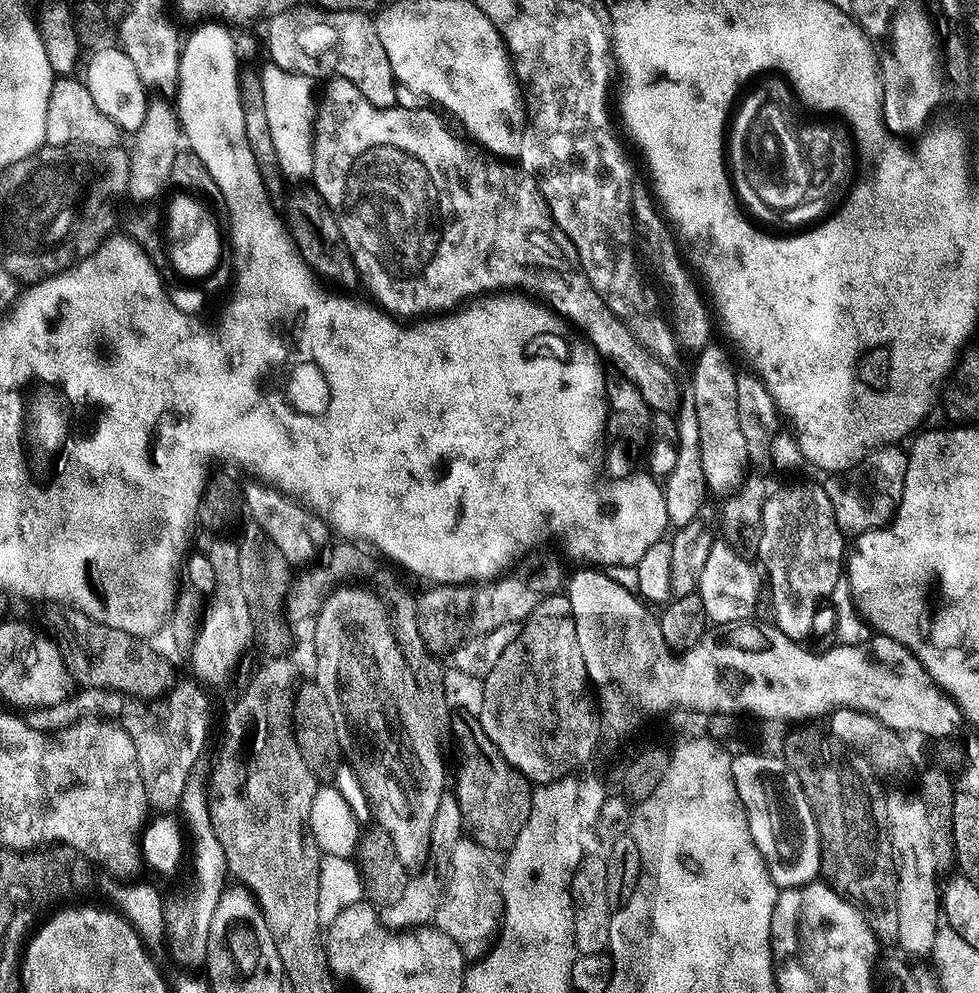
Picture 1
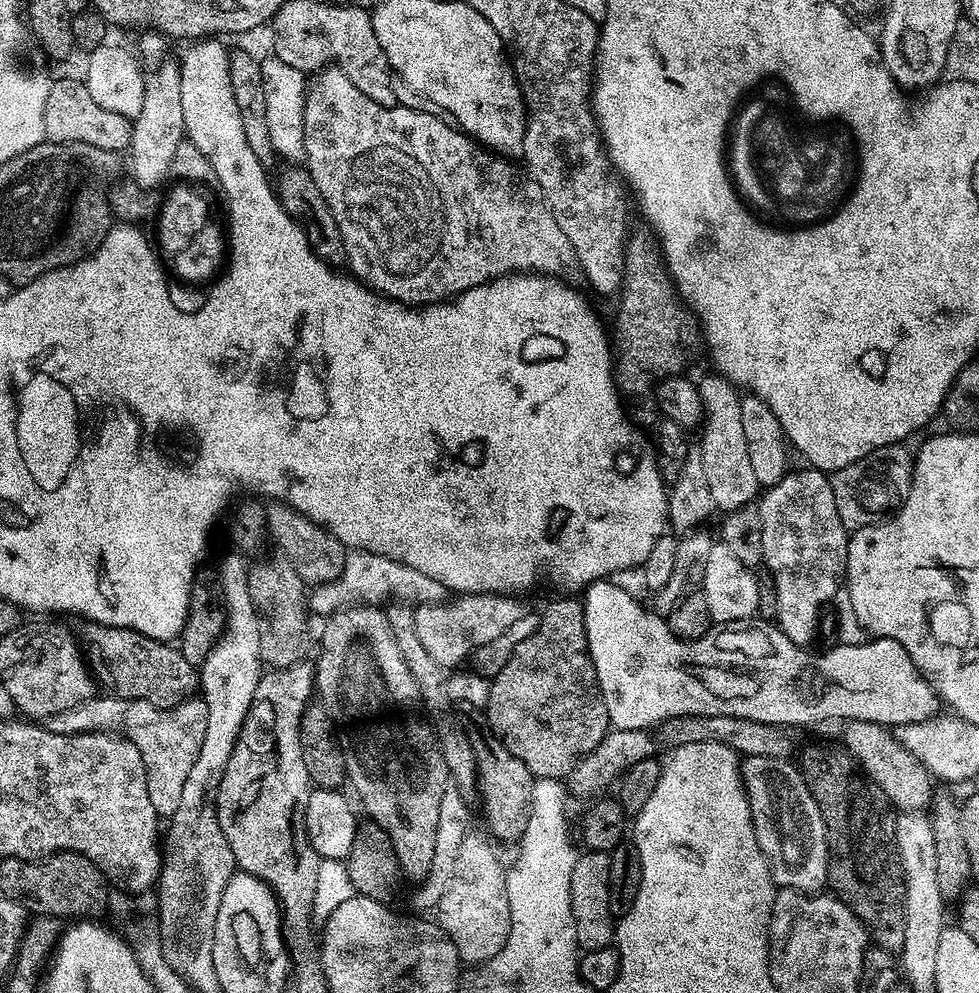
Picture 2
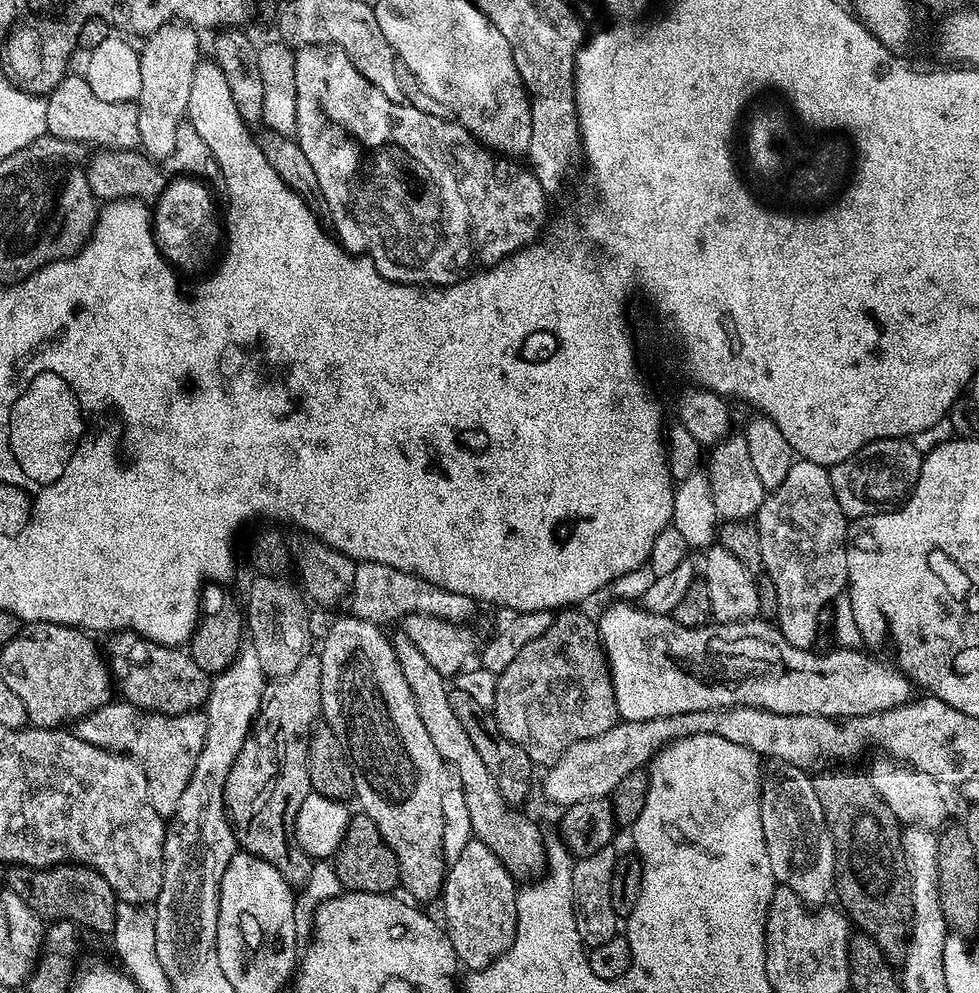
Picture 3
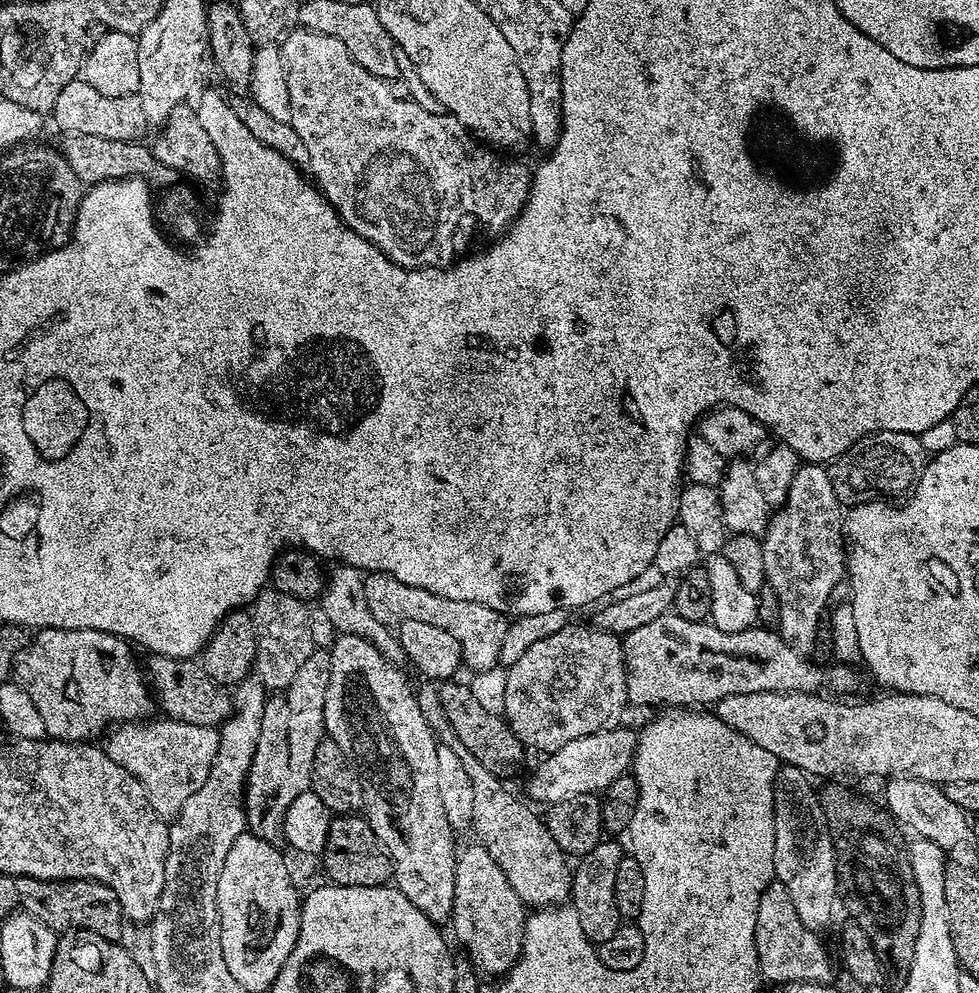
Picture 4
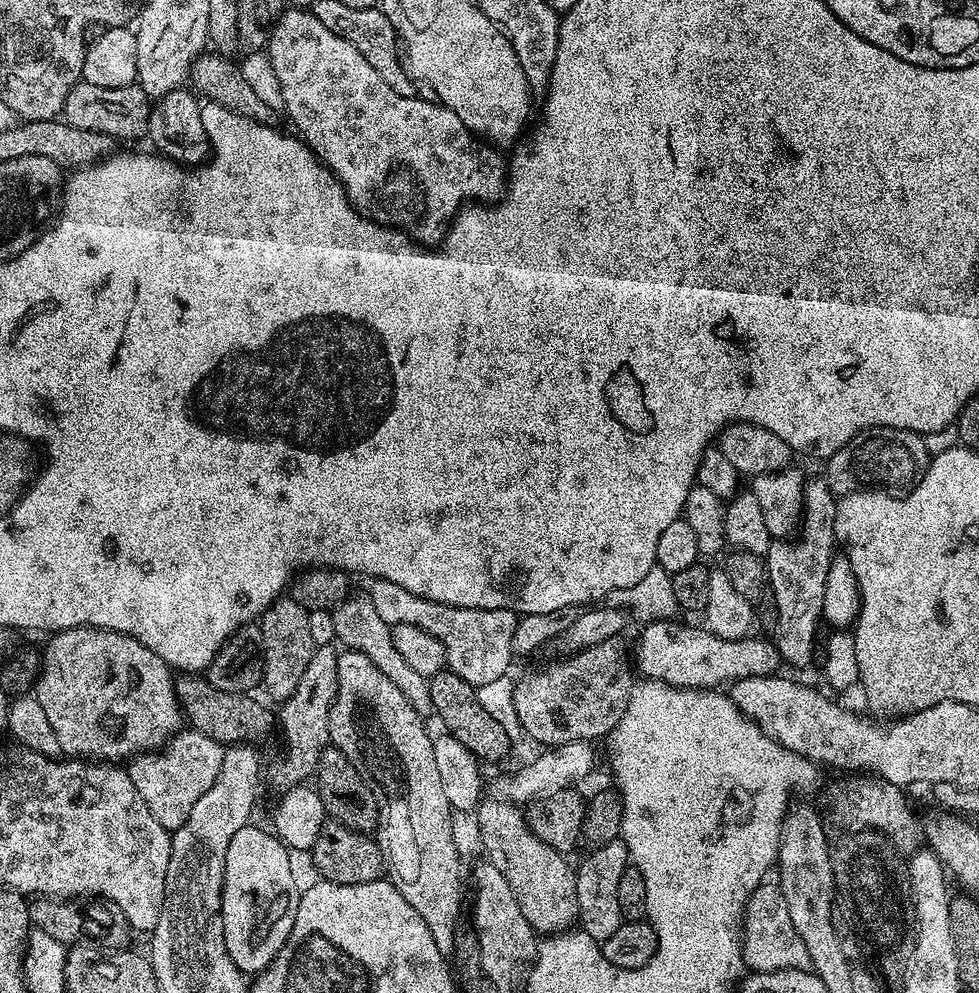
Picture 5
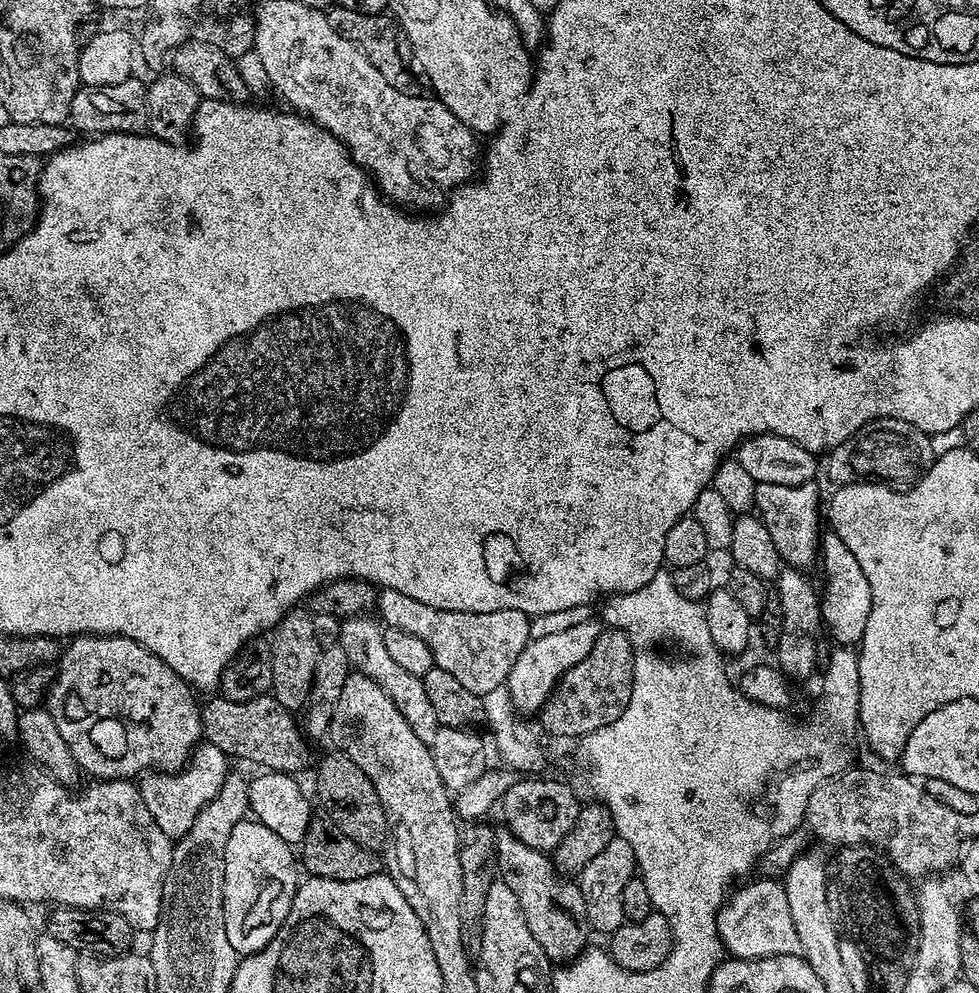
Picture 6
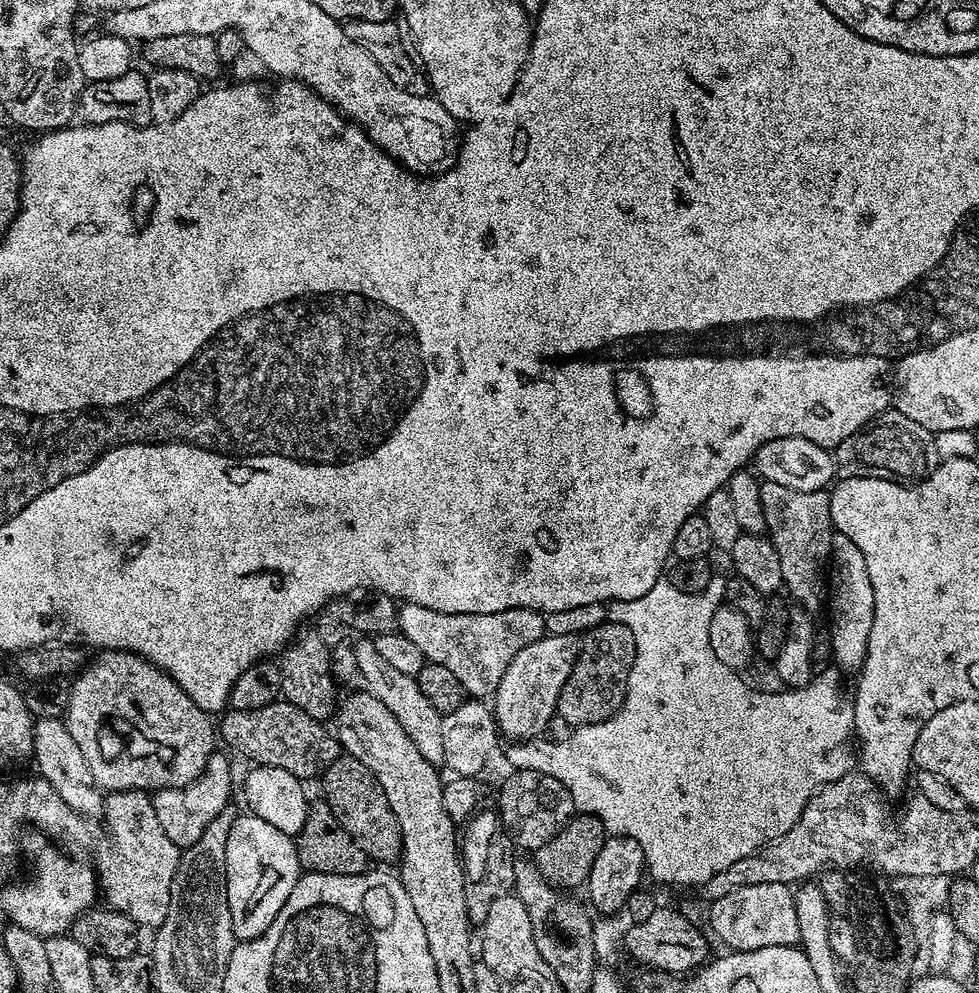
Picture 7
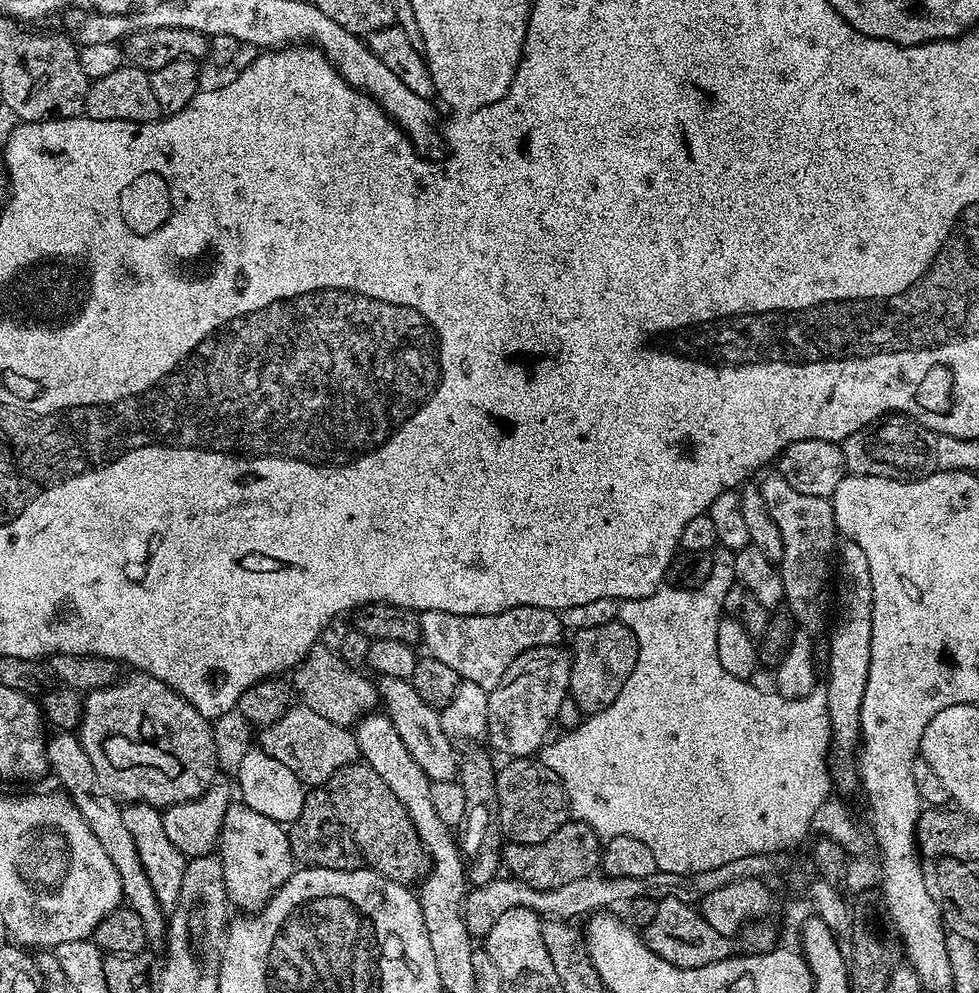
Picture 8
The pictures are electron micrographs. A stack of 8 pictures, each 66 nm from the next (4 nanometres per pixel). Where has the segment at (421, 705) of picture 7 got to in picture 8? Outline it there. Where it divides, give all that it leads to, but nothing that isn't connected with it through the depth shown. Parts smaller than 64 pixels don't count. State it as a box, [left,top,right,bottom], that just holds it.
[378,676,458,781]

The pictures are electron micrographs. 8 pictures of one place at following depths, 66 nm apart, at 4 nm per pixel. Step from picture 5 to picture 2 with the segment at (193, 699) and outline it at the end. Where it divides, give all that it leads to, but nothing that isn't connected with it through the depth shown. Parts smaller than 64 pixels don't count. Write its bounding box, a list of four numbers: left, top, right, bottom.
[78,622,198,708]

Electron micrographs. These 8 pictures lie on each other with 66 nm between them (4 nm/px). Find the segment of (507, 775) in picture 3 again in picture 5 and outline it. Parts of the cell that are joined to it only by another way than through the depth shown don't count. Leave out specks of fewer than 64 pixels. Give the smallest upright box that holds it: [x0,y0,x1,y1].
[430,671,510,761]

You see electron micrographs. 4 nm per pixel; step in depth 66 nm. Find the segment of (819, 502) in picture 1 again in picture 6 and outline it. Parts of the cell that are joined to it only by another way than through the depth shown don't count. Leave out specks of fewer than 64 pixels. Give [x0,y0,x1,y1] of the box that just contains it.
[774,567,822,680]

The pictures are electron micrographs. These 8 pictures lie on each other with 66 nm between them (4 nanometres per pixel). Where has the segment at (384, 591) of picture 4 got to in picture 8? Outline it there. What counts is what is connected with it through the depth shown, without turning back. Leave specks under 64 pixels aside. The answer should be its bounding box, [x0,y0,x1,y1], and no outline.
[419,606,566,692]

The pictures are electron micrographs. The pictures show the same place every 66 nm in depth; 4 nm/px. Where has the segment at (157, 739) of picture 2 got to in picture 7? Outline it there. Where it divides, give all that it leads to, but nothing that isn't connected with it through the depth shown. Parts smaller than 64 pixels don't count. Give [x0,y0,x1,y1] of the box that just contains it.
[151,751,232,850]

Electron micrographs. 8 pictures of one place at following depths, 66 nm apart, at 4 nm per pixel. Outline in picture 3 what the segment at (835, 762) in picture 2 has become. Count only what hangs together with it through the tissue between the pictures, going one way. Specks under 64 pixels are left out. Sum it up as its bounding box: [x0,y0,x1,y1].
[812,770,912,965]

